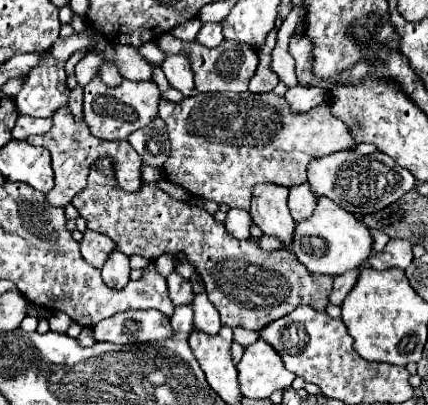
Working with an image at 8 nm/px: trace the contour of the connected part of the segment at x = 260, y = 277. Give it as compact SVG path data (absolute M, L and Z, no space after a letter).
M101 157L99 161L95 161L93 167L95 169L91 169L91 173L89 173L87 187L81 193L77 193L71 201L79 209L81 217L87 221L87 227L91 231L111 237L115 241L115 245L119 247L119 251L123 251L125 255L143 255L149 261L155 261L163 253L169 253L169 255L183 253L187 257L187 261L195 267L195 271L201 275L209 301L221 313L221 325L227 325L231 329L243 327L243 329L259 331L259 329L267 327L271 321L281 319L283 315L291 313L299 305L309 305L317 311L325 311L325 307L329 303L329 293L333 289L331 275L309 273L295 259L295 255L289 253L289 249L263 251L253 239L239 241L239 239L231 237L225 231L225 225L219 223L217 219L213 219L211 213L207 213L205 209L201 209L197 205L189 205L185 201L173 199L163 189L159 189L157 183L143 183L143 189L139 189L139 193L127 193L127 191L119 189L117 181L115 181L113 159L109 159L109 157Z

